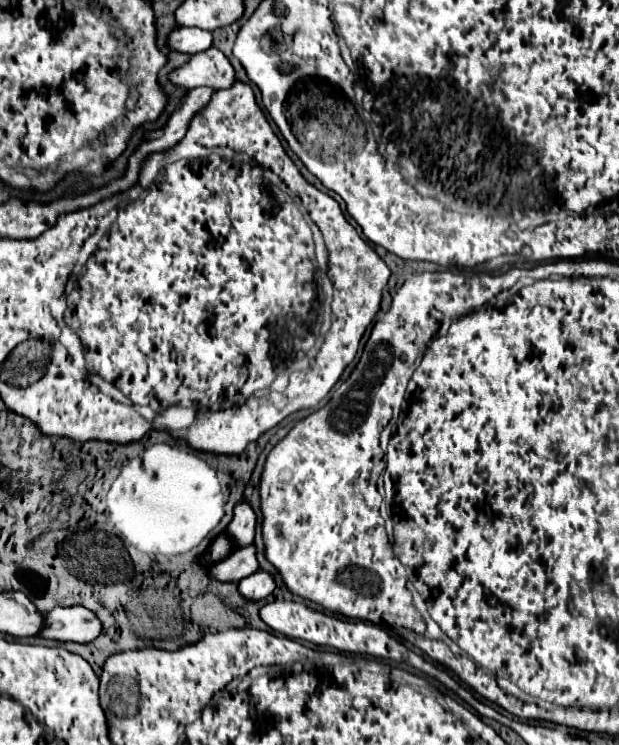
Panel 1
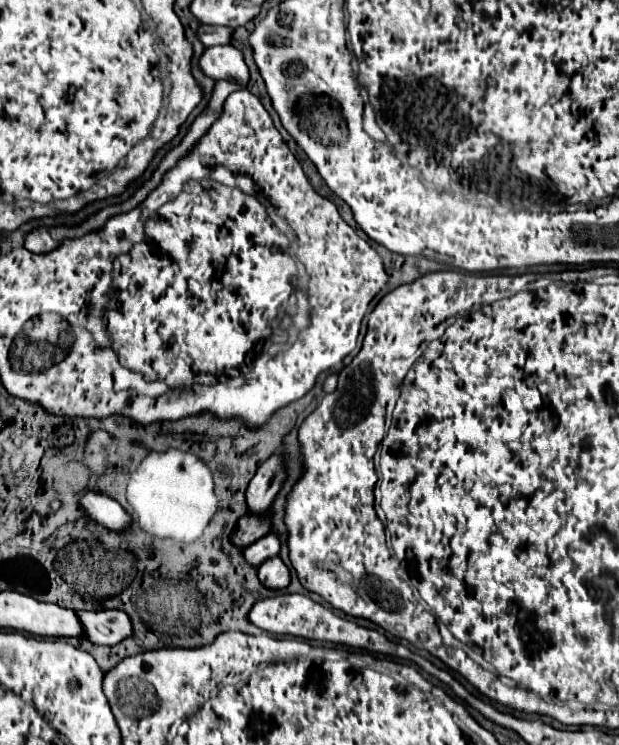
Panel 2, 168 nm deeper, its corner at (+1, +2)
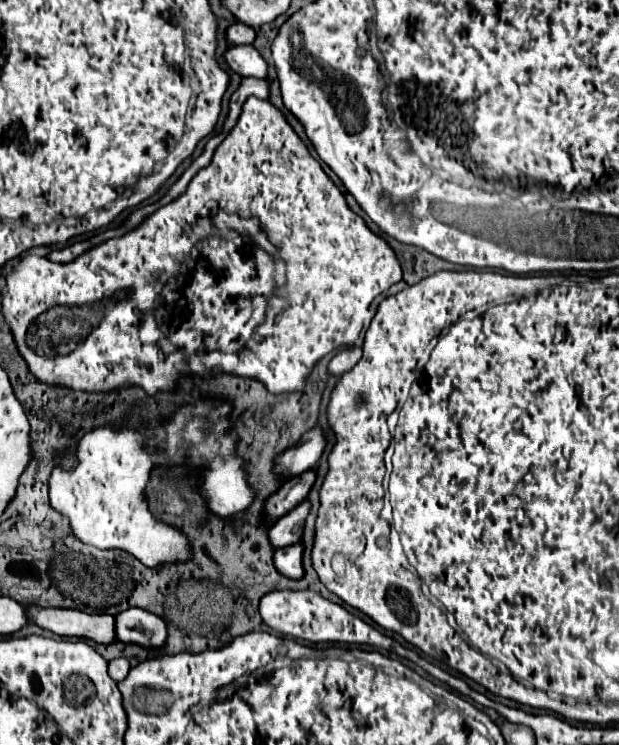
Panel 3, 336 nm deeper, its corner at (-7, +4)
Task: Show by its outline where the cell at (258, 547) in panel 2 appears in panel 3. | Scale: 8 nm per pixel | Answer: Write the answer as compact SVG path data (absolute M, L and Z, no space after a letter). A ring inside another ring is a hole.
M303 499L295 509L291 509L289 513L285 513L271 529L269 529L269 541L275 549L279 547L287 547L287 545L295 545L301 541L301 533L303 533L303 525L305 519L311 511L311 503L307 499Z

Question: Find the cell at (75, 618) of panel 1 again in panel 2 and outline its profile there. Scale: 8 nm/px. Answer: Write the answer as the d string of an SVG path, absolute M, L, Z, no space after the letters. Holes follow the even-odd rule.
M77 611L83 623L83 639L95 645L115 645L131 635L129 617L123 611Z

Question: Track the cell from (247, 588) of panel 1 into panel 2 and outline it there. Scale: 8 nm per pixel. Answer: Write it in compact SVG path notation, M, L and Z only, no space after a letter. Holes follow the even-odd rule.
M271 557L259 565L257 575L267 589L283 589L289 585L289 569L279 557Z

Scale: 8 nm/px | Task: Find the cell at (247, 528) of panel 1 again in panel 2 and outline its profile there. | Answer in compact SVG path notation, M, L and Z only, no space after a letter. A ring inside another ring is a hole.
M273 453L255 473L255 477L251 479L249 487L247 487L247 509L255 515L255 513L265 513L273 501L273 497L277 495L277 491L281 489L281 483L285 479L285 469L281 463L281 455Z

